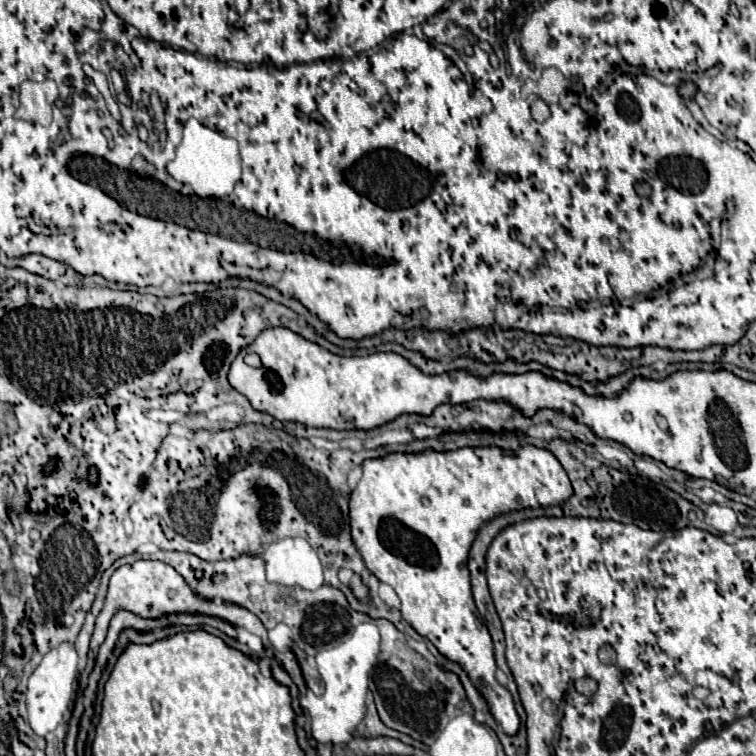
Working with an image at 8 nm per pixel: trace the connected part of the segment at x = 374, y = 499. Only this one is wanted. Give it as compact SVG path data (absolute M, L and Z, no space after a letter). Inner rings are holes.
M532 444L520 446L518 450L504 450L498 446L478 446L478 448L458 448L450 452L424 450L418 454L394 452L382 458L372 458L362 462L362 478L350 494L350 530L352 540L362 554L366 568L384 584L390 584L402 606L400 612L406 622L424 638L428 638L446 658L458 662L472 680L484 678L492 692L482 692L488 700L490 712L496 722L504 728L508 736L514 736L520 728L520 718L506 686L496 680L496 660L494 644L474 610L474 598L470 592L470 574L466 566L466 554L478 526L502 510L538 508L552 506L570 498L572 486L566 470L558 458L546 450Z

